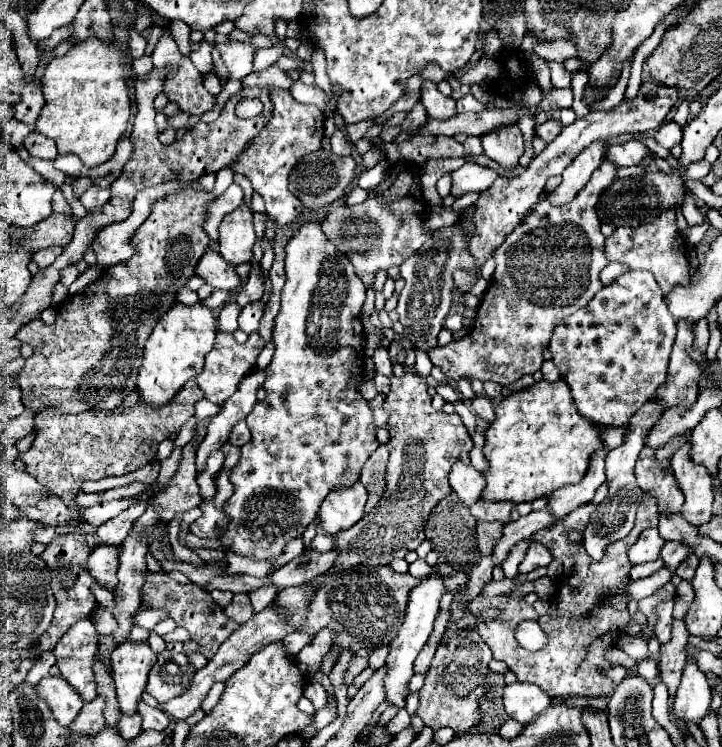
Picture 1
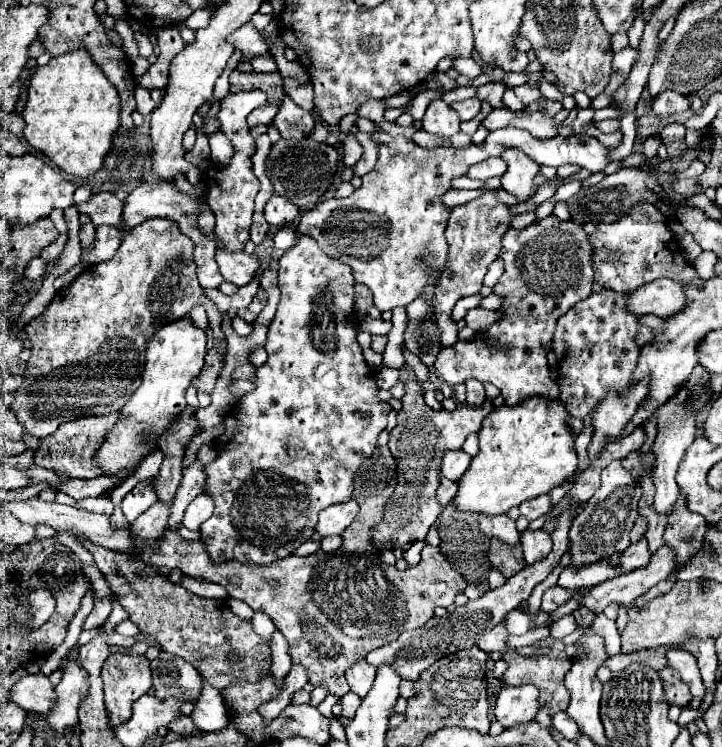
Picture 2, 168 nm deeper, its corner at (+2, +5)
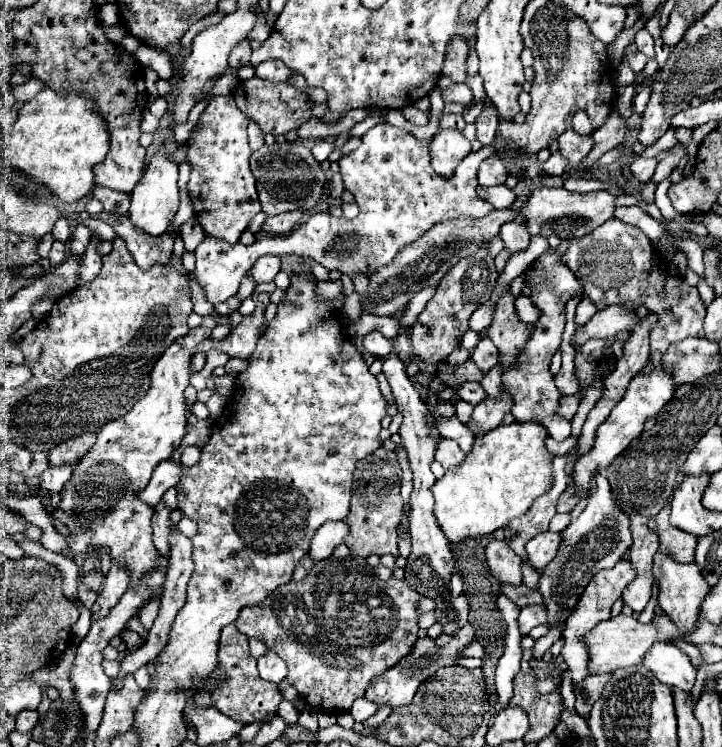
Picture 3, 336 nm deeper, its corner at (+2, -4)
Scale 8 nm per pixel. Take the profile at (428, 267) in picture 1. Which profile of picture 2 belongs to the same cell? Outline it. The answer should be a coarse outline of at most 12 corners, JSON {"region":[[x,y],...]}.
{"region":[[422,297],[406,305],[404,343],[430,369],[442,349]]}

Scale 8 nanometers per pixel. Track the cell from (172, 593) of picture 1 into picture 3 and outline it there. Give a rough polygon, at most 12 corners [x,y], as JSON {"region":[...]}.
{"region":[[222,630],[218,664],[228,674],[214,706],[242,724],[278,714],[278,686],[258,676],[248,638]]}

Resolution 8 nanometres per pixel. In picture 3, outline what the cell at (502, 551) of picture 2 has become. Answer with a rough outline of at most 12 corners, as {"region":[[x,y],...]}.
{"region":[[502,586],[518,606],[542,604],[540,592],[528,586]]}

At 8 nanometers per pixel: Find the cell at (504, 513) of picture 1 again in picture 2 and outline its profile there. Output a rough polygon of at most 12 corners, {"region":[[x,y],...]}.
{"region":[[508,515],[482,517],[482,533],[510,545],[520,541],[516,523]]}

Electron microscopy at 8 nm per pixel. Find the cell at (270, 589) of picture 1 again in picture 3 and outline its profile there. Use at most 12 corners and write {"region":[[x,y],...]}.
{"region":[[268,650],[258,658],[262,678],[278,684],[286,678],[286,662]]}

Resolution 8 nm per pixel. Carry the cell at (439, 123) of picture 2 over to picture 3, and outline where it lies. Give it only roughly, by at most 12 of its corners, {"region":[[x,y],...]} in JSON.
{"region":[[458,130],[432,138],[432,168],[452,178],[458,162],[472,150]]}

